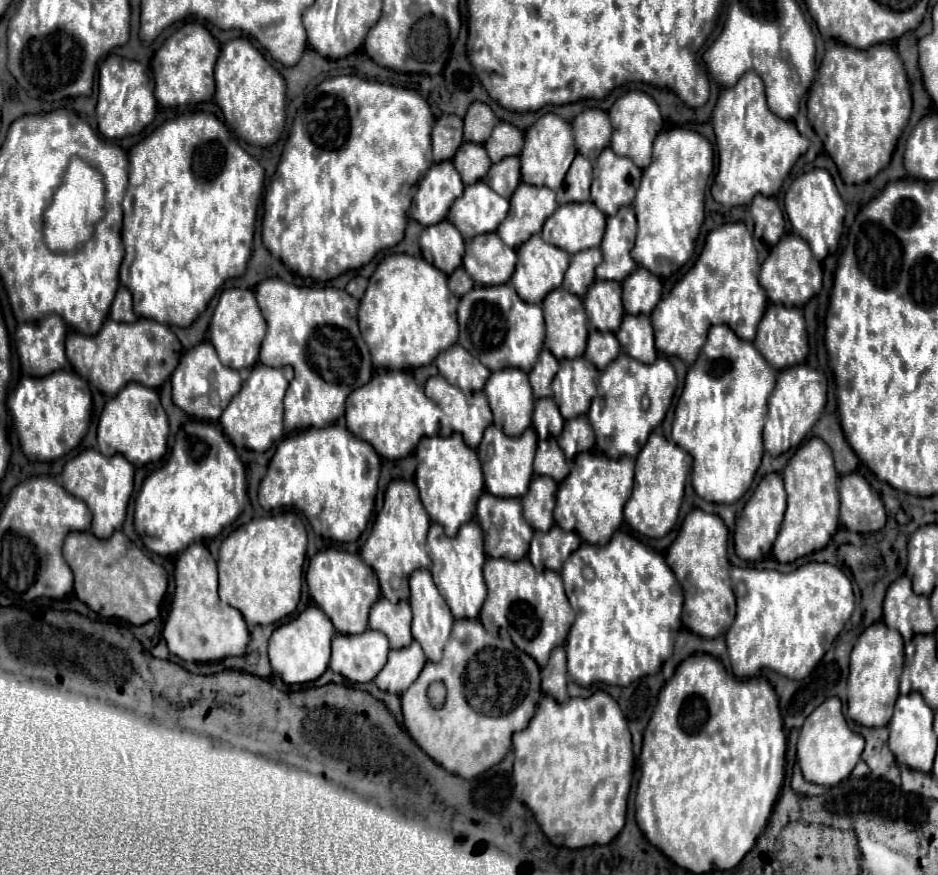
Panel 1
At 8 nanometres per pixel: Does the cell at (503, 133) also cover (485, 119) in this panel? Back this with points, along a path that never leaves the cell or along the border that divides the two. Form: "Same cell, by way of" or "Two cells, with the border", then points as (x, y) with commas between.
Two cells, with the border (484, 144), (485, 141), (489, 139), (489, 137), (492, 135), (493, 129), (500, 123), (500, 120)

